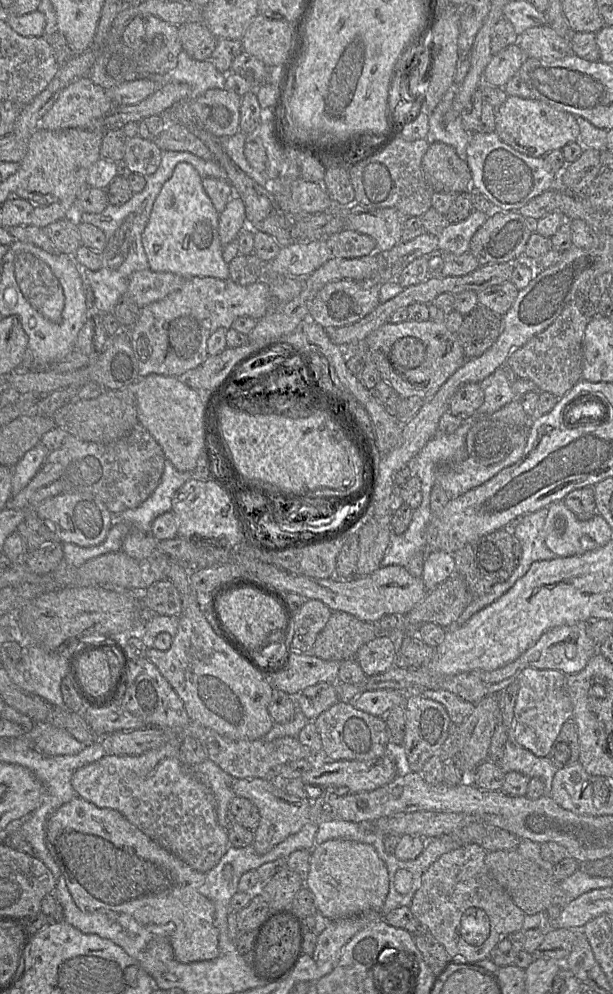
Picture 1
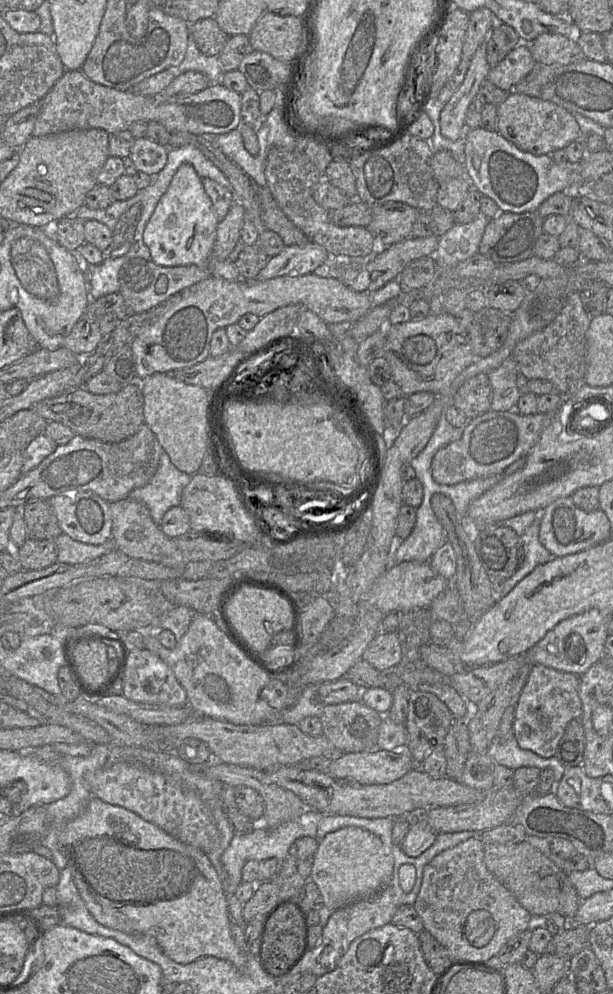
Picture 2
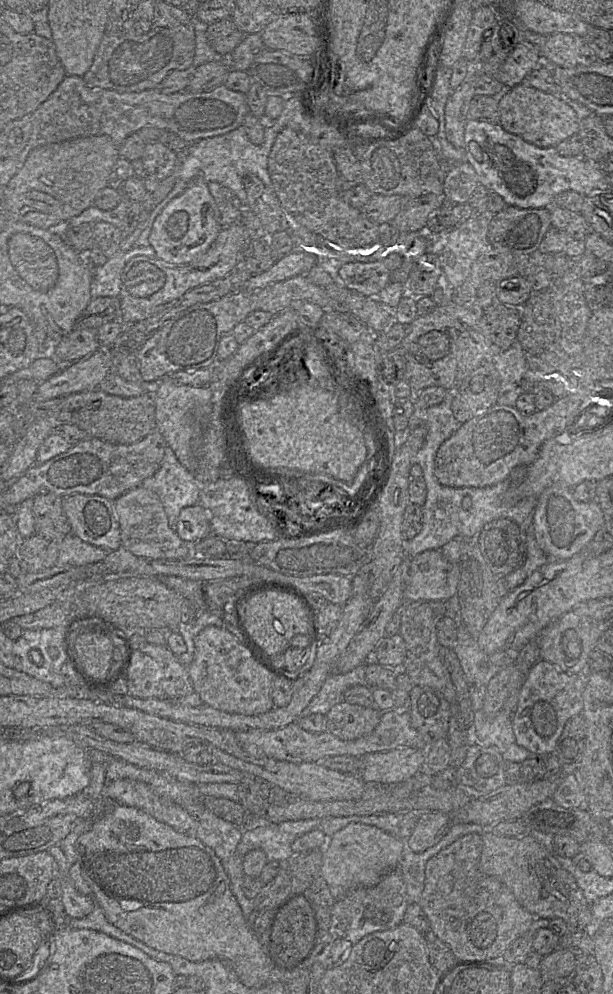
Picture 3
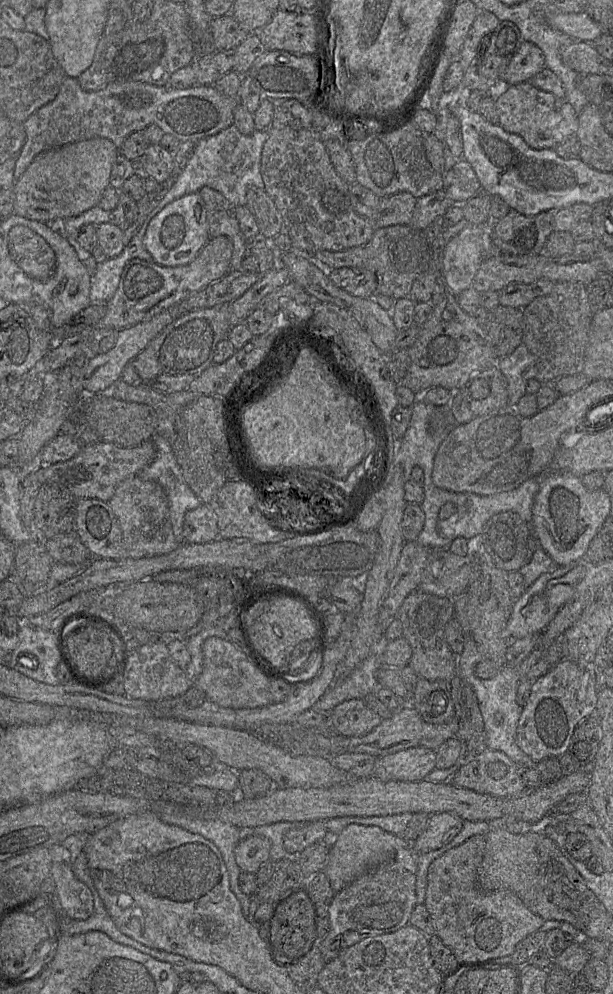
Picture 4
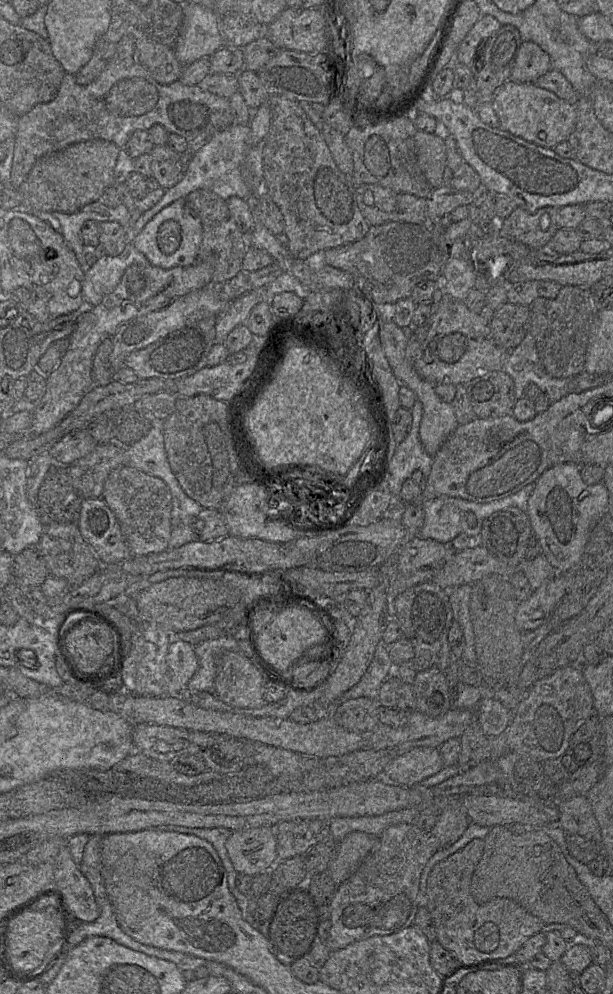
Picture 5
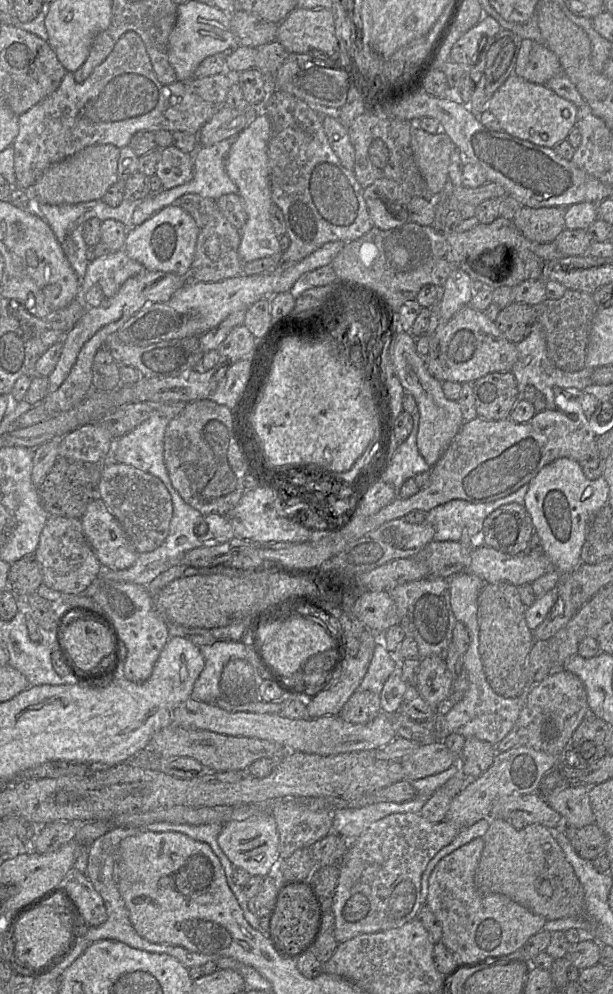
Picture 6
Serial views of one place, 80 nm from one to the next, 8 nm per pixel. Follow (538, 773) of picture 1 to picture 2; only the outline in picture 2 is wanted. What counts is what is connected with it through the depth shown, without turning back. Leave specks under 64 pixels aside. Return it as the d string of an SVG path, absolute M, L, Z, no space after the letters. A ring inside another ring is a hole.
M497 735L490 744L487 755L497 764L512 770L520 767L536 767L540 770L550 768L554 772L554 780L551 792L555 792L557 784L560 782L565 767L553 756L549 758L541 757L530 750L522 749L514 735L507 740L498 740Z

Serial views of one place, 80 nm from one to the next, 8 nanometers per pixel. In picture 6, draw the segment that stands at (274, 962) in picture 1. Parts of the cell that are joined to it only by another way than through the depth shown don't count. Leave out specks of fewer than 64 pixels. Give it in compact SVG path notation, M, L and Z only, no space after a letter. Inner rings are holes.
M292 884L281 889L270 920L268 937L284 956L297 957L310 945L321 918L320 906L315 893L307 884Z

